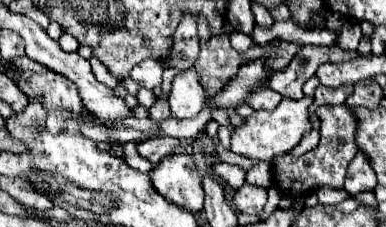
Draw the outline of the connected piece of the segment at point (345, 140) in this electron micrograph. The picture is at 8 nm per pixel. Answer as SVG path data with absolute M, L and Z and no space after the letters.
M347 103L341 105L323 105L317 109L317 115L321 119L321 141L317 149L307 151L301 157L287 157L279 155L273 163L273 179L279 185L279 191L291 199L309 195L309 191L315 191L323 185L341 189L347 175L347 165L359 151L357 147L357 117L353 113L353 107Z

